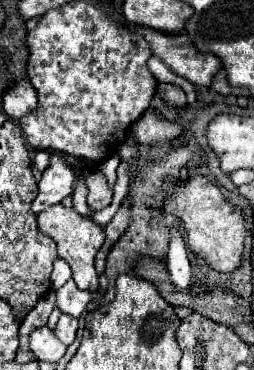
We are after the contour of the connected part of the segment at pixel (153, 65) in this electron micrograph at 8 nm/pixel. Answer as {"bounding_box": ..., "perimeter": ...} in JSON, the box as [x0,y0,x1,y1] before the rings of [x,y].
{"bounding_box":[147,56,196,106],"perimeter":[[[151,56],[147,64],[149,70],[153,76],[155,76],[158,82],[172,83],[181,87],[186,93],[188,101],[187,104],[191,106],[194,104],[194,101],[196,101],[196,94],[193,85],[189,81],[177,76],[155,56]]]}

